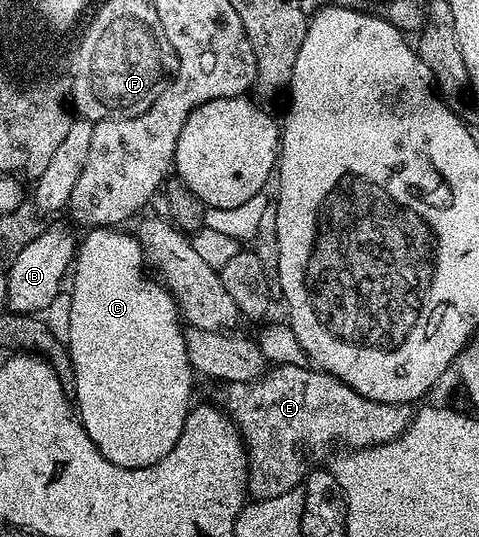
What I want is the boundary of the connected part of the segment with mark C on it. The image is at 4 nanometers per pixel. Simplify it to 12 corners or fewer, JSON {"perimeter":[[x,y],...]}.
{"perimeter":[[122,229],[72,264],[82,428],[147,467],[192,406],[177,301]]}

